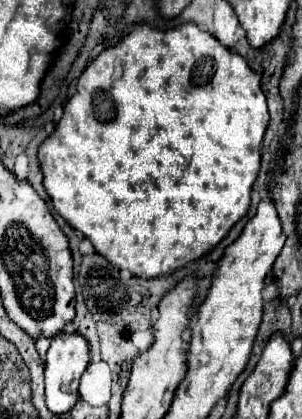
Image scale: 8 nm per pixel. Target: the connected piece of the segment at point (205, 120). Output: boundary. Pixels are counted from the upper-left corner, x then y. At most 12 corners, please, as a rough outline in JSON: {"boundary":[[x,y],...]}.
{"boundary":[[196,24],[96,56],[54,210],[158,278],[246,214],[260,76]]}

